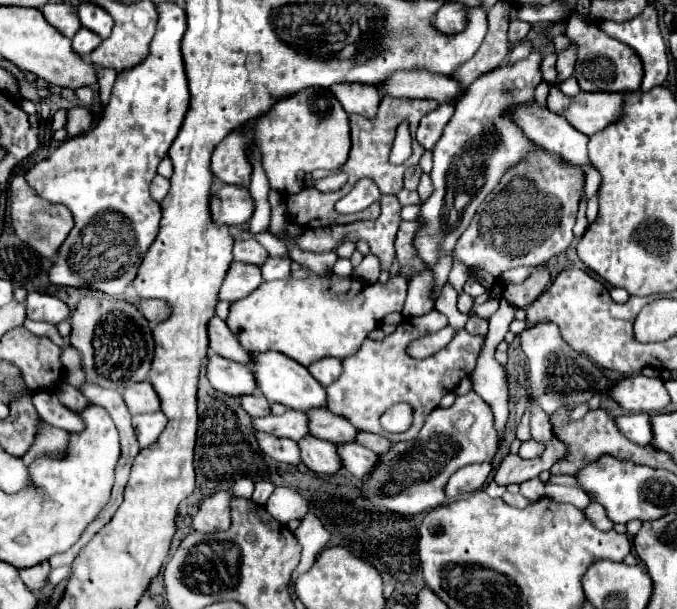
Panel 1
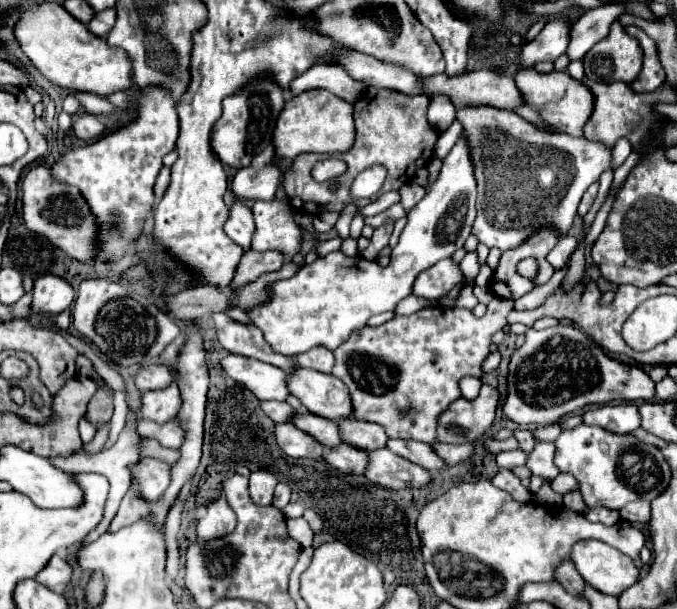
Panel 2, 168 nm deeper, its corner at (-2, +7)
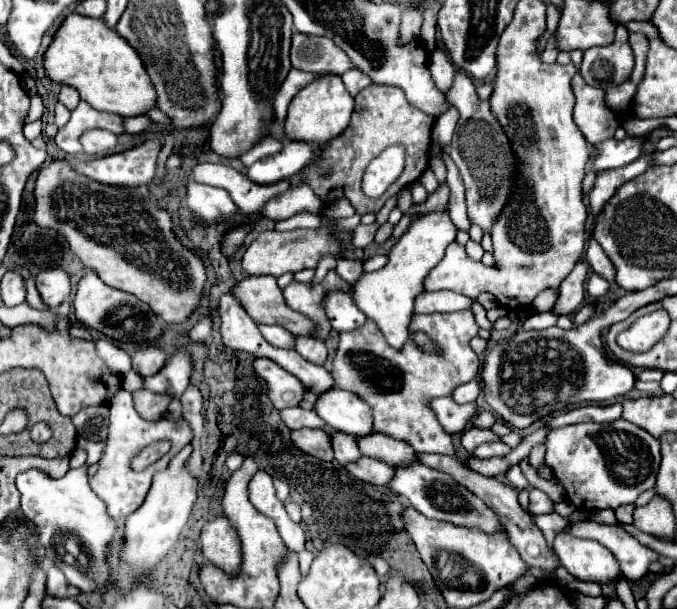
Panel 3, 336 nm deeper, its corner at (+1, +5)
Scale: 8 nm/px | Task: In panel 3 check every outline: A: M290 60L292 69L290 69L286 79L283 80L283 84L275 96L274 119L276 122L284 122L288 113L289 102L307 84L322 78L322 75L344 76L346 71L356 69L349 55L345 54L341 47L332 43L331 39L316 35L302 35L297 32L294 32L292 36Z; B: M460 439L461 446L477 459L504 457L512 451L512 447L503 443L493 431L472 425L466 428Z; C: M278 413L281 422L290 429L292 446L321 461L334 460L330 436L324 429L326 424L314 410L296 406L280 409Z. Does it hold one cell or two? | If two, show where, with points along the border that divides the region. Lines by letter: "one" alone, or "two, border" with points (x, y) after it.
A: two, border (292, 68), (307, 71), (322, 74)
B: two, border (500, 440), (483, 442), (472, 454)
C: two, border (323, 428), (304, 427), (290, 430)

